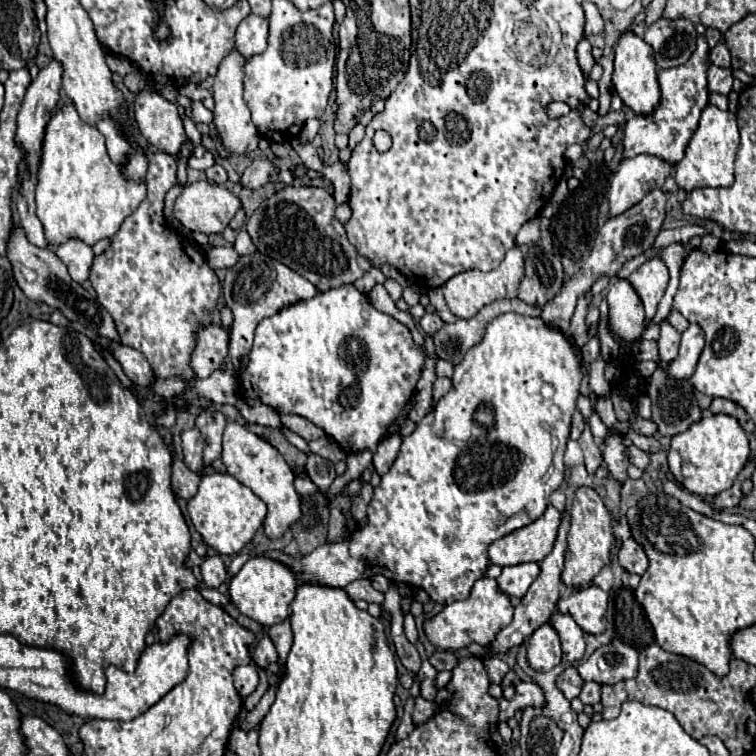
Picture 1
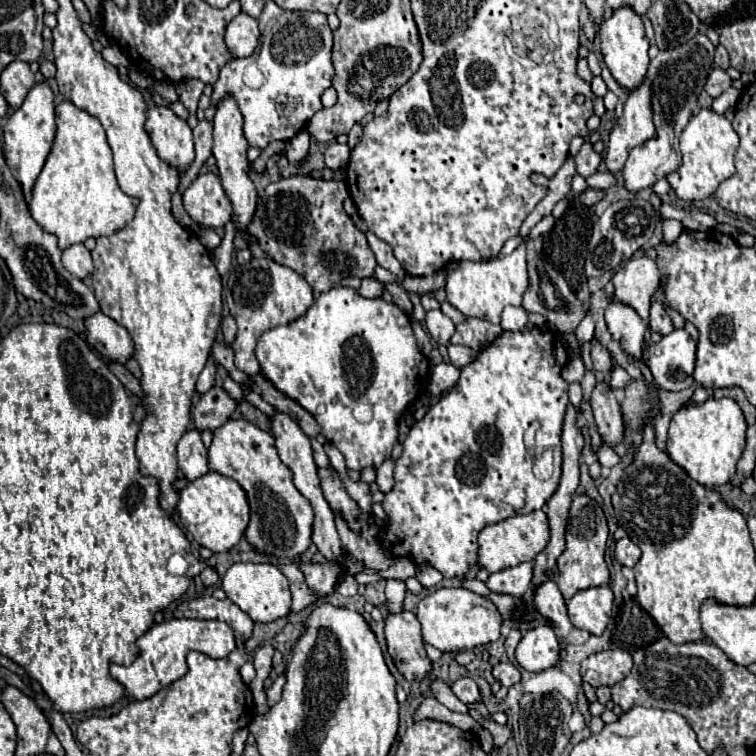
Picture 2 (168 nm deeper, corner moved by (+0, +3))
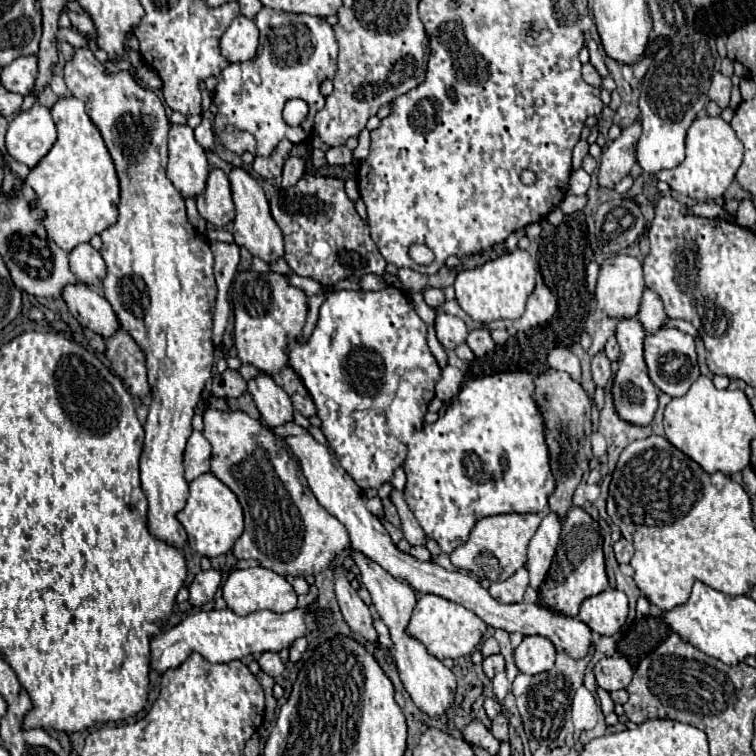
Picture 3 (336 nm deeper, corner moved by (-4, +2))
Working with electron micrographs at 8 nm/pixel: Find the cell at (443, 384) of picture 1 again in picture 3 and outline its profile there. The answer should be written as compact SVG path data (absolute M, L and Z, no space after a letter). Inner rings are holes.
M446 366L442 370L442 378L440 382L435 386L435 396L438 396L442 402L450 402L458 392L460 392L460 386L462 386L462 372L454 366Z

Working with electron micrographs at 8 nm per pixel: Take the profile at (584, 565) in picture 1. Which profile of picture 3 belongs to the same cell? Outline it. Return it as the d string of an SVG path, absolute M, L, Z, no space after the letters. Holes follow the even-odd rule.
M570 508L564 518L564 528L560 534L560 544L556 548L556 558L548 570L548 578L538 590L538 604L542 600L546 606L564 616L578 616L580 604L586 598L596 596L606 588L608 588L608 578L604 570L600 526L582 508Z

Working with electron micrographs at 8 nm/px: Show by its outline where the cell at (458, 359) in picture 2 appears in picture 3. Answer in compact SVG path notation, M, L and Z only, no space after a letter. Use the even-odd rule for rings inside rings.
M478 328L478 330L472 330L472 332L470 332L470 336L468 336L468 346L472 348L472 352L474 352L476 356L484 356L486 352L494 350L496 342L492 340L492 336L490 336L488 330Z

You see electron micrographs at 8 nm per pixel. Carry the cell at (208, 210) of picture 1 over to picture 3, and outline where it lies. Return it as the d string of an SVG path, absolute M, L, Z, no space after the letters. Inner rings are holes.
M214 168L208 176L208 184L204 194L196 198L200 216L214 224L216 228L224 228L228 222L234 220L234 202L230 192L228 174L220 168Z

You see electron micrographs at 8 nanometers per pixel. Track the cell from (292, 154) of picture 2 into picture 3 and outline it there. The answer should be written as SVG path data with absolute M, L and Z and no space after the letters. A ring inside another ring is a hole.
M292 156L286 164L284 164L284 172L282 172L282 188L290 188L294 186L294 182L298 182L304 174L304 160Z

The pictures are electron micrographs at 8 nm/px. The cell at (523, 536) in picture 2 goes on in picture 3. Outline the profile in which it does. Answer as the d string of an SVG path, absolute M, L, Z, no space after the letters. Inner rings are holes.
M500 514L500 516L486 516L482 520L478 520L468 536L468 540L458 546L452 554L450 554L450 562L466 572L476 572L476 558L478 554L482 554L484 550L490 552L492 556L498 558L500 564L500 580L506 580L508 576L512 576L518 568L522 568L526 564L526 554L528 554L528 542L530 538L536 534L538 526L540 526L542 518L538 514Z

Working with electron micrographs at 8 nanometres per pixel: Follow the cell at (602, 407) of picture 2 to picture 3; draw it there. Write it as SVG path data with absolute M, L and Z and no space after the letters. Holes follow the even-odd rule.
M598 352L598 354L592 358L592 374L594 374L596 386L602 386L602 388L612 380L610 360L606 358L604 352Z

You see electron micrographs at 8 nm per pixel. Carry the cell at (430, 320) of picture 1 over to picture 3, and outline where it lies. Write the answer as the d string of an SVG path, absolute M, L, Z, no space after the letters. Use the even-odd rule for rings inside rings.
M446 312L438 314L436 316L436 334L438 334L438 340L440 344L446 348L446 350L454 350L456 346L464 344L466 338L468 338L468 328L466 324L456 318L456 316L450 316Z

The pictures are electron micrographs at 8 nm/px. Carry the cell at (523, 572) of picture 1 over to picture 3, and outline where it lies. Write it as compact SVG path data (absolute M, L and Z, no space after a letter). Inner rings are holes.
M520 568L510 578L492 582L488 590L490 590L492 598L498 598L498 602L502 602L502 604L516 604L516 602L524 600L526 586L528 586L528 570Z

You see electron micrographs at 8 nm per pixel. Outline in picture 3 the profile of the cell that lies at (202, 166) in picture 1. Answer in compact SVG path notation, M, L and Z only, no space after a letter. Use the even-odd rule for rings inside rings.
M78 48L74 58L66 62L64 80L70 94L84 102L90 120L100 130L120 180L118 222L100 234L104 242L100 254L108 264L104 296L122 328L144 348L148 358L152 404L140 456L140 482L148 498L146 526L154 538L184 548L188 538L176 520L176 512L188 498L182 454L192 432L190 422L214 366L214 256L208 242L188 222L184 200L166 178L170 120L156 92L142 88L128 70L106 76L88 48Z

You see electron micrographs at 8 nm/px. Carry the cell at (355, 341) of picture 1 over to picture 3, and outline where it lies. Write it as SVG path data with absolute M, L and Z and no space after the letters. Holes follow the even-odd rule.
M386 286L380 292L332 292L320 306L318 324L310 340L306 344L294 342L288 348L288 356L288 366L298 372L316 402L316 414L322 420L320 428L340 466L360 490L380 488L390 482L394 470L406 460L408 438L424 426L424 414L440 378L440 366L426 344L426 324L410 306L408 296L394 286Z

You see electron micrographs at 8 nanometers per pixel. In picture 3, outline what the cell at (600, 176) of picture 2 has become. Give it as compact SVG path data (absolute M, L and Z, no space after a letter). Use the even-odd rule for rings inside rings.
M700 116L692 122L688 134L686 134L686 158L682 164L670 170L660 170L655 178L664 180L674 192L686 194L688 198L694 198L698 202L710 202L720 198L730 182L736 176L738 166L742 164L744 146L736 138L734 130L728 122L724 122L720 116Z

